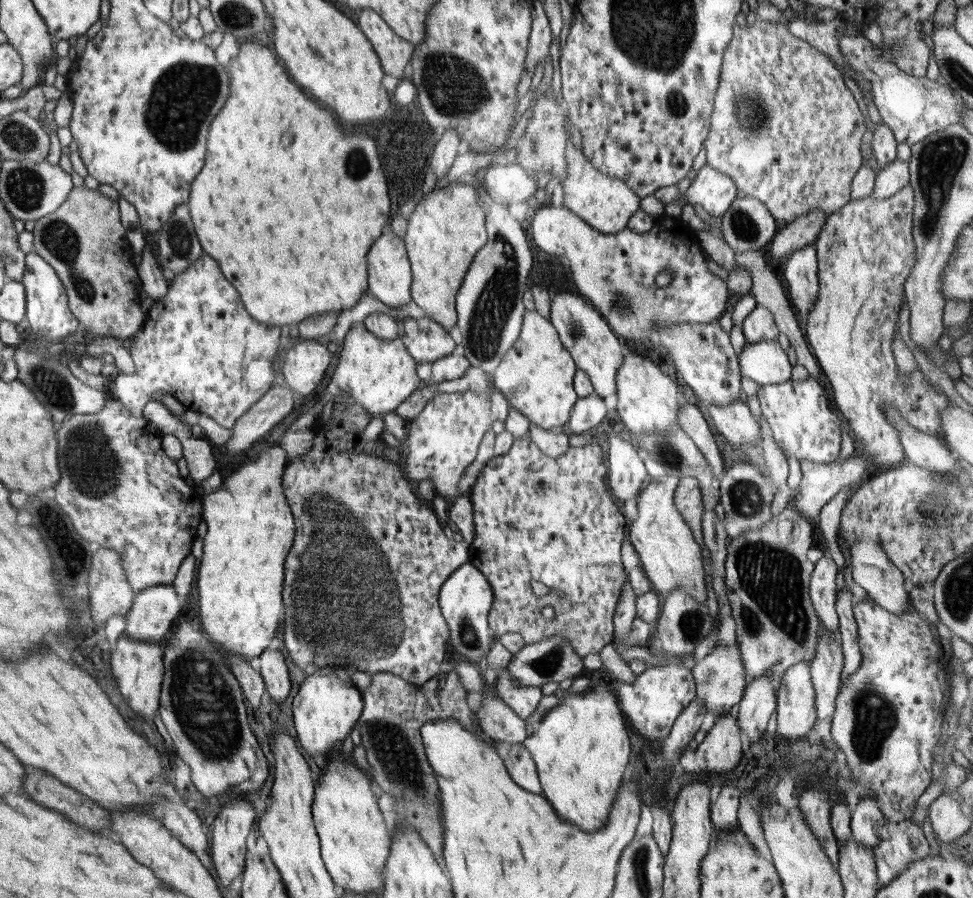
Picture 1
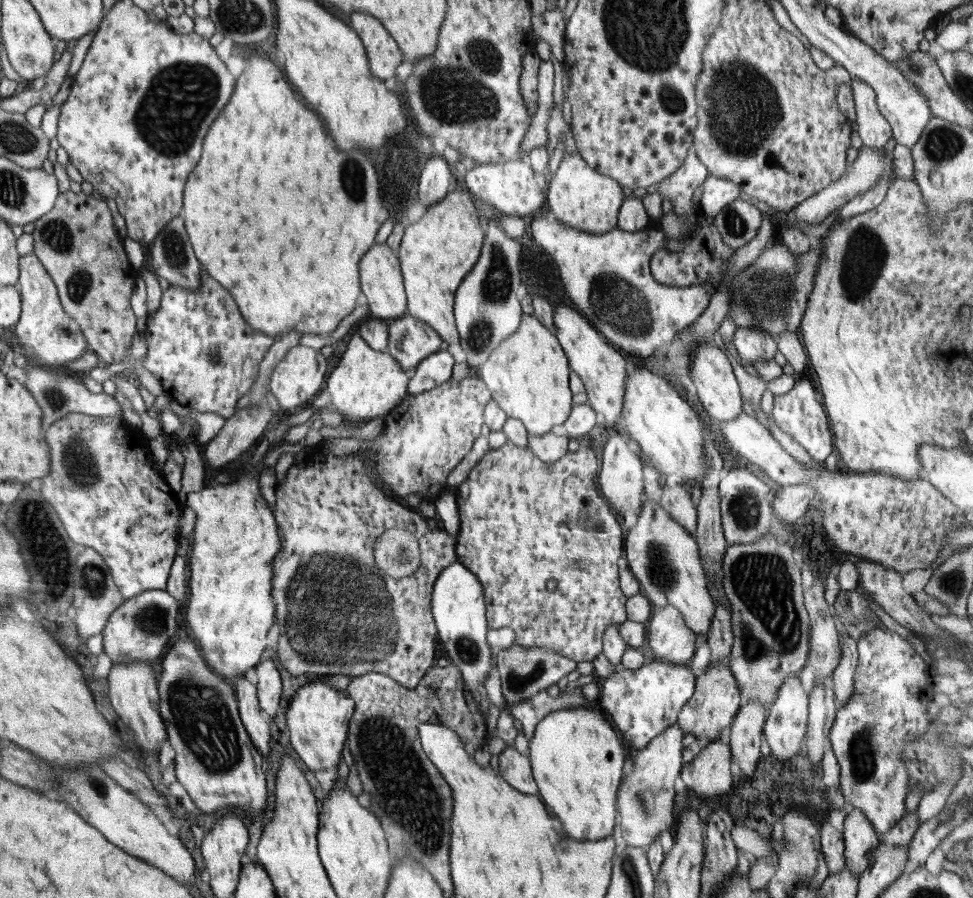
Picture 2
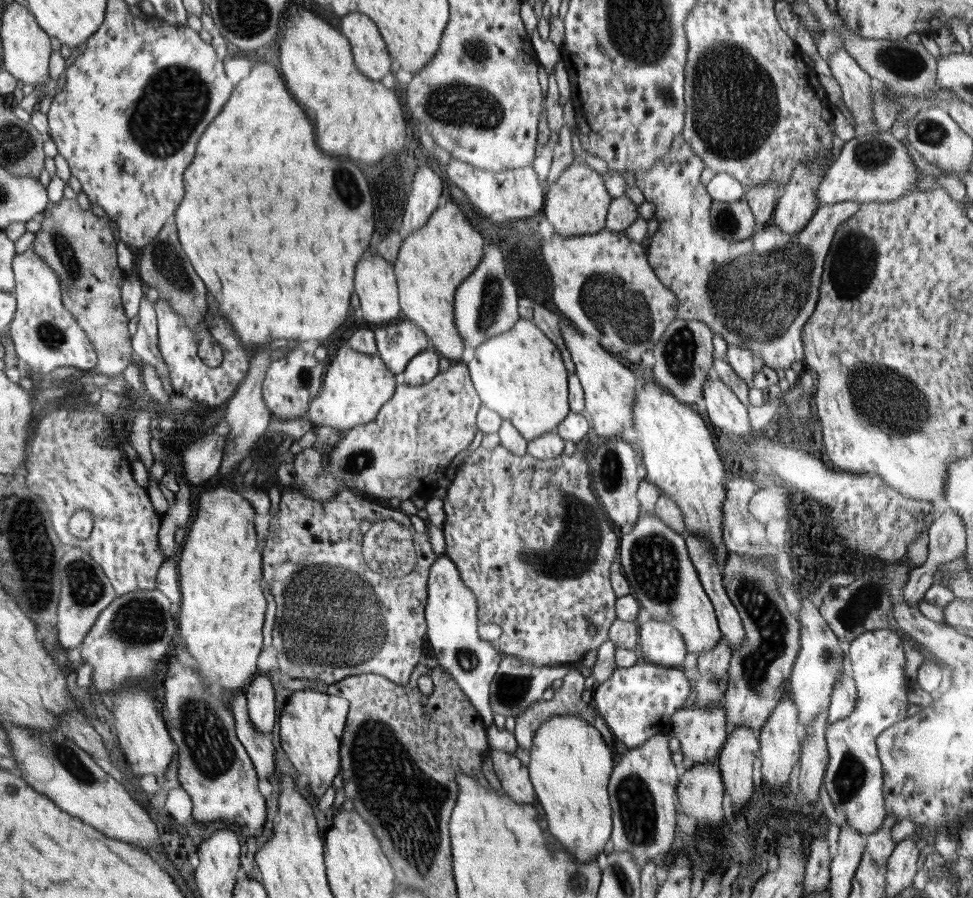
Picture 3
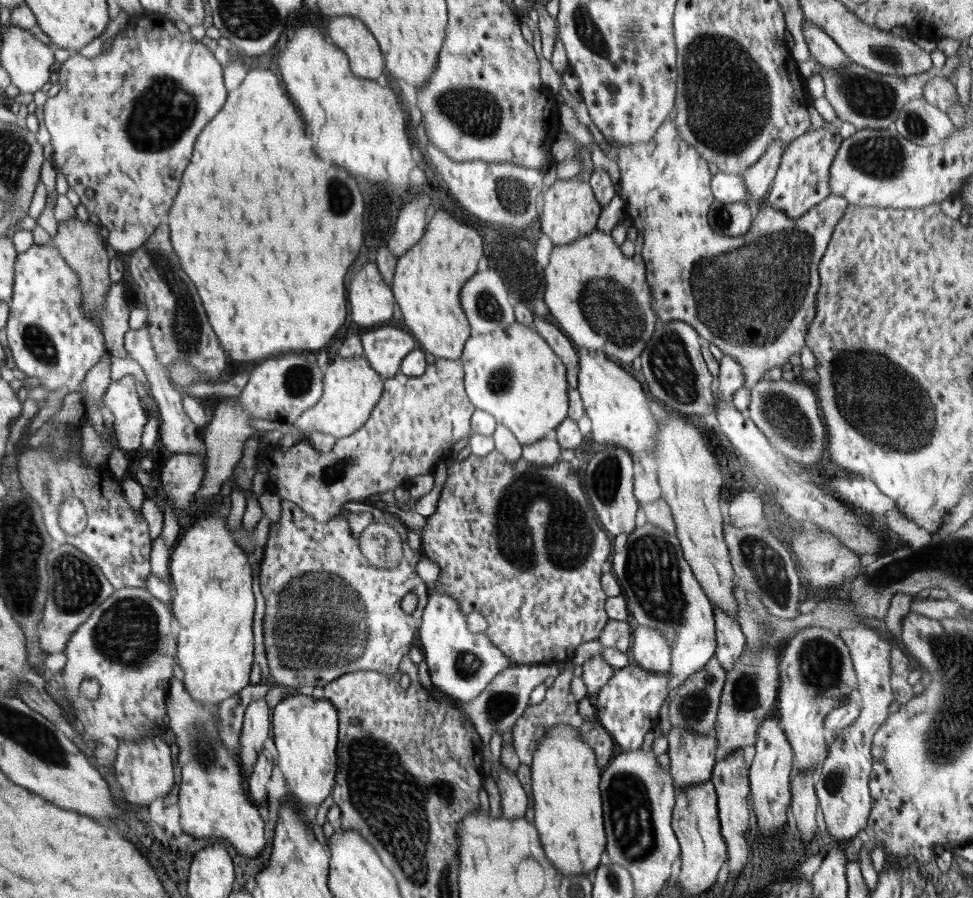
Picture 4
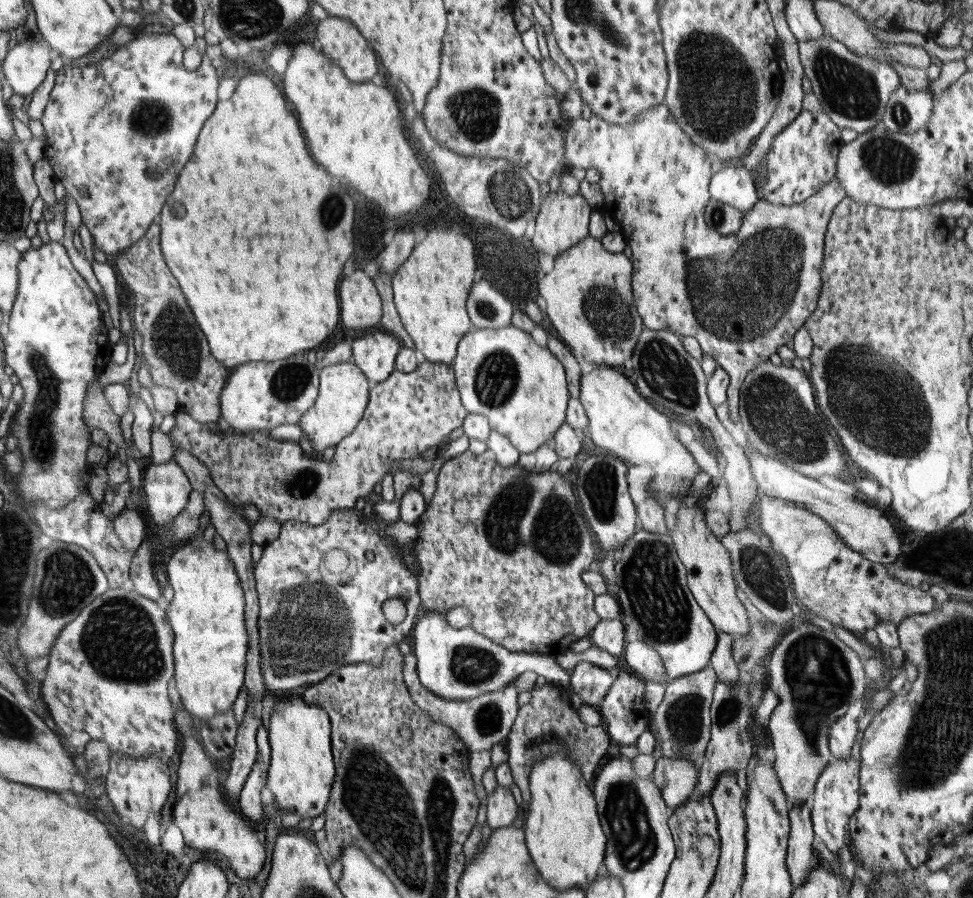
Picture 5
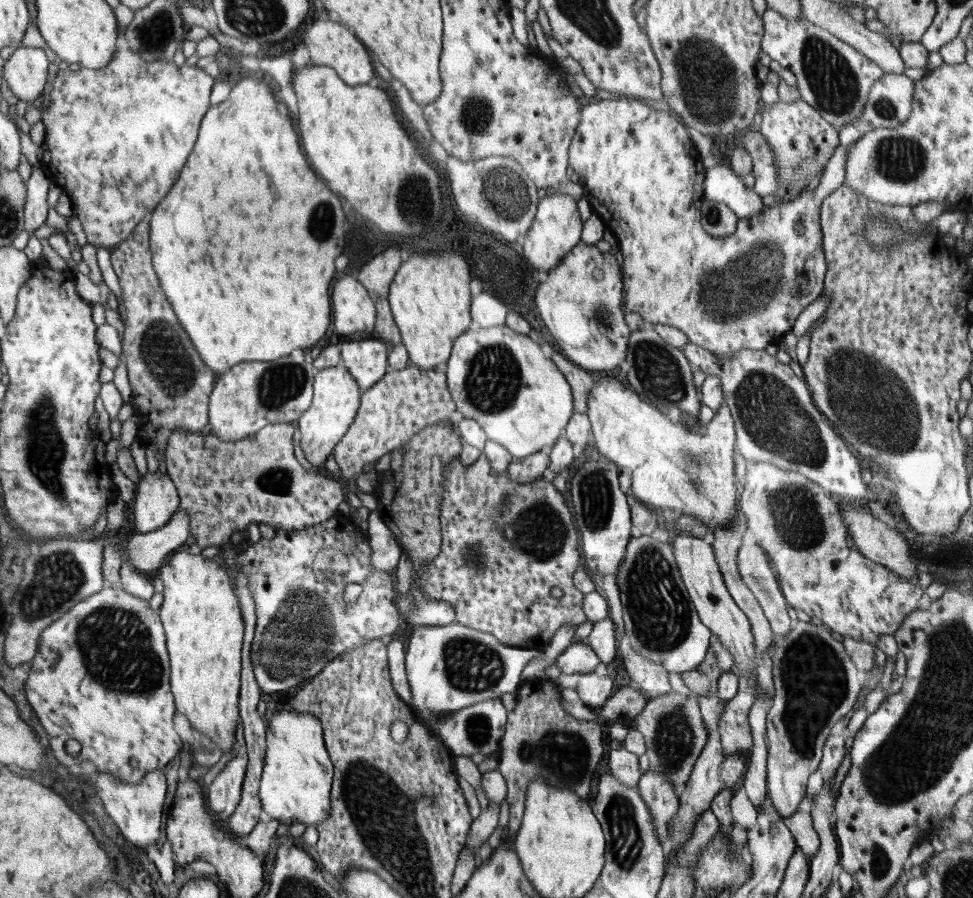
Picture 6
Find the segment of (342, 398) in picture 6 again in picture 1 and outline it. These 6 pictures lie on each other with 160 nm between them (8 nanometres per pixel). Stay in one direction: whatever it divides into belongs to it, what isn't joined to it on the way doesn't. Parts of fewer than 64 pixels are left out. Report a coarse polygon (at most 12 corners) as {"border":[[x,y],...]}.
{"border":[[363,322],[345,336],[326,392],[383,416],[421,386],[400,338]]}

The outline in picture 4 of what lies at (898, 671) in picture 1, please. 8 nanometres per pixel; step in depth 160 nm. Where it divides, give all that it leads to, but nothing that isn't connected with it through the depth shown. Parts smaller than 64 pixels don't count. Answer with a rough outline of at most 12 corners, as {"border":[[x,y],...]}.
{"border":[[843,628],[862,708],[828,745],[815,792],[831,838],[863,835],[873,734],[894,702],[890,640]]}

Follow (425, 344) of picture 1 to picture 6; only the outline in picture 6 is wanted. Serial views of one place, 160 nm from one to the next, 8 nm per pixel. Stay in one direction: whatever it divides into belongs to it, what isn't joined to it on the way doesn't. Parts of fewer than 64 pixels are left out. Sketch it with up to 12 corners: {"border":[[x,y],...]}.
{"border":[[363,339],[341,346],[341,364],[361,392],[388,371],[390,345]]}

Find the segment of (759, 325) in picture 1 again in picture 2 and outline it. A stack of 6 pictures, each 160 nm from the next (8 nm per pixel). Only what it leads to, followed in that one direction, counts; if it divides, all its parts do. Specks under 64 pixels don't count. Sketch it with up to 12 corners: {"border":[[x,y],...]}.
{"border":[[738,327],[732,341],[753,366],[774,359],[777,339],[758,327]]}

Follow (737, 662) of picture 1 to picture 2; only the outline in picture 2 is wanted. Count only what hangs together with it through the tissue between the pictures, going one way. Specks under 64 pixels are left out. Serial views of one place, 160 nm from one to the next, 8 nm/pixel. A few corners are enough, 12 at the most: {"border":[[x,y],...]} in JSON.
{"border":[[718,661],[695,678],[677,723],[710,742],[742,705],[731,666]]}

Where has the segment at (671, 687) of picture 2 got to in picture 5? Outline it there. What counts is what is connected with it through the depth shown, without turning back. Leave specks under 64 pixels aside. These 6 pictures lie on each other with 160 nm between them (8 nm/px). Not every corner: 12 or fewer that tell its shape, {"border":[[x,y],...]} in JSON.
{"border":[[628,671],[597,706],[610,738],[635,744],[650,728],[645,680]]}

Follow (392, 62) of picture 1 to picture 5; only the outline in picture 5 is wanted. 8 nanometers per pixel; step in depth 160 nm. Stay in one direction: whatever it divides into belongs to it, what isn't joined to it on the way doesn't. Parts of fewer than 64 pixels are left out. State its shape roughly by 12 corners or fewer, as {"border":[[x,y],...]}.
{"border":[[326,18],[322,52],[352,82],[378,72],[374,50],[352,22]]}

